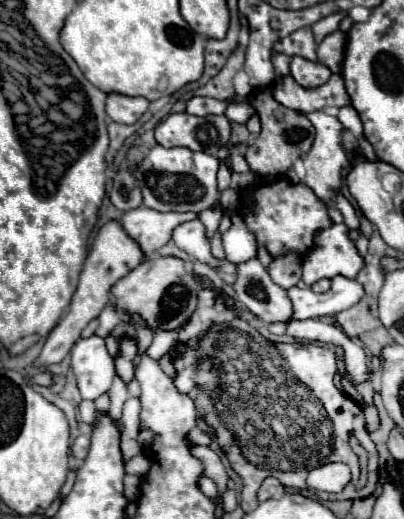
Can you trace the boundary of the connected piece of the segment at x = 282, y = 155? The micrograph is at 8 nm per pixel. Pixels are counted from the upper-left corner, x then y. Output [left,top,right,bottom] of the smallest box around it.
[244,89,314,177]

